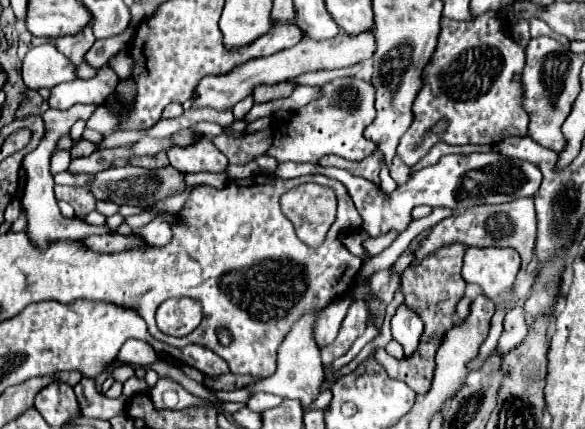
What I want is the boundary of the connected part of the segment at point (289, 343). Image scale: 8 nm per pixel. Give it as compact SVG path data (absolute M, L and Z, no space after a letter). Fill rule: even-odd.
M310 313L292 325L290 333L286 335L286 339L282 341L282 345L278 349L276 373L264 378L264 381L260 381L260 383L248 385L247 389L255 393L261 391L274 393L274 395L280 395L282 399L298 399L304 409L320 395L320 387L324 383L324 369L322 369L322 361L320 361L320 351L312 339L314 321L316 321L316 313Z

